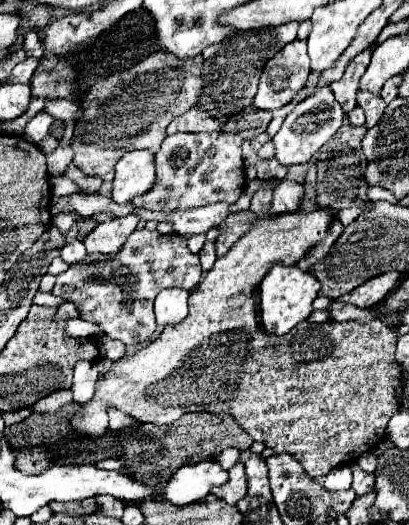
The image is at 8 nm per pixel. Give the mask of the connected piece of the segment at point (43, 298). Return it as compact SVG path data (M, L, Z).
M39 291L39 293L35 295L33 303L35 303L35 305L49 305L49 307L53 307L53 305L55 305L55 307L57 307L59 303L65 303L65 299L61 299L61 297L53 295L51 291L49 291L49 293L41 293L41 291Z

